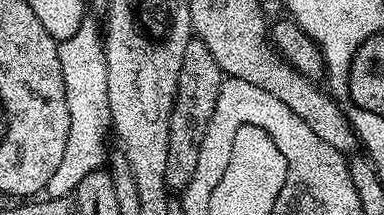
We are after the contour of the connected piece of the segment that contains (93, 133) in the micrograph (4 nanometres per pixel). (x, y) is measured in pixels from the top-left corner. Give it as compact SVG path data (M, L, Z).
M88 16L76 28L73 36L58 43L60 72L64 72L64 92L68 100L68 144L64 144L64 157L61 158L52 180L48 180L44 194L46 198L68 196L88 176L103 169L108 158L106 134L111 133L110 105L108 104L108 68L100 26Z

